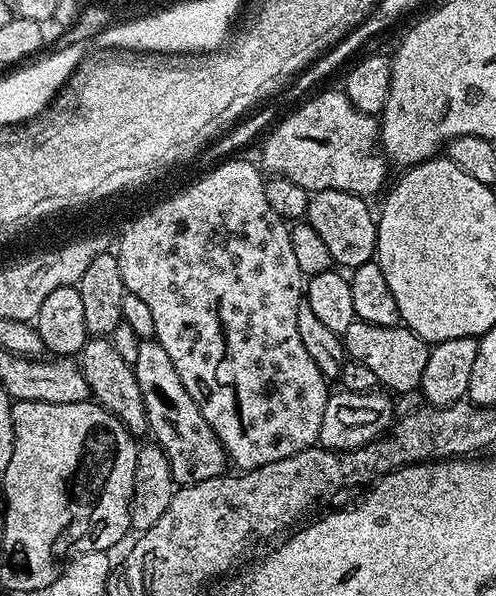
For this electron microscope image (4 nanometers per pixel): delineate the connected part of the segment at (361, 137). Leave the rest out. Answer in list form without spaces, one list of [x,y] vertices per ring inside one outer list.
[[[338,88],[318,93],[308,96],[299,105],[304,104],[300,109],[293,110],[262,138],[262,168],[268,174],[289,179],[311,193],[332,189],[370,198],[370,193],[379,188],[382,190],[388,184],[389,162],[379,143],[378,120],[358,110],[347,94]]]

